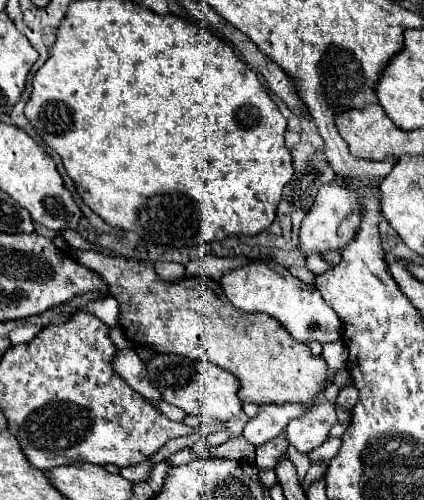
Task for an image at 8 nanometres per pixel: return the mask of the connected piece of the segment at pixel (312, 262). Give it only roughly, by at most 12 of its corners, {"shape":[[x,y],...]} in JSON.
{"shape":[[311,254],[307,258],[307,268],[315,274],[331,270],[321,254]]}

